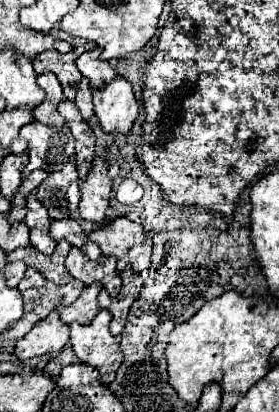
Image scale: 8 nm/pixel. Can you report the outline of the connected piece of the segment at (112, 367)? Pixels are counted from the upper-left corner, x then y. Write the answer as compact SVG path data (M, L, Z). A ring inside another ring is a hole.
M101 309L89 325L71 323L71 345L75 355L79 361L97 367L105 385L115 379L115 373L123 361L121 345L109 331L111 317L113 315L107 309Z

